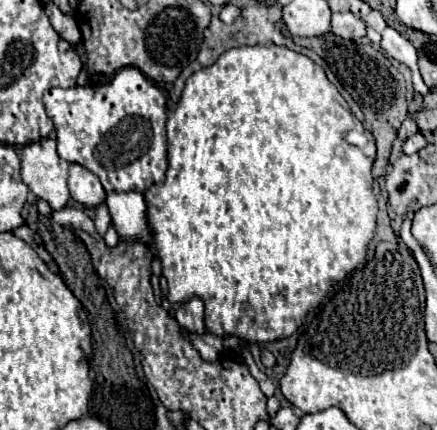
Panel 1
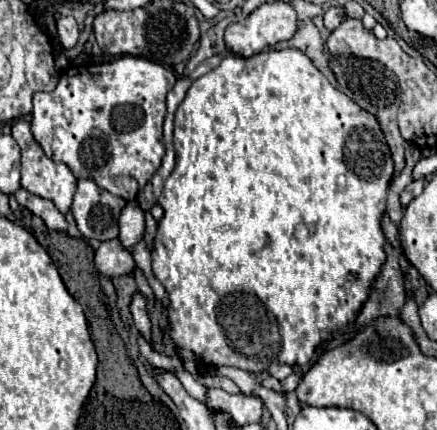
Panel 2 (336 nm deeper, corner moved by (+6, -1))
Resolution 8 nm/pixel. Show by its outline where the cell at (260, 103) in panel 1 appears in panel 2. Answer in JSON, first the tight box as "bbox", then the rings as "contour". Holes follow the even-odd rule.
{"bbox":[152,48,394,374],"contour":[[[294,48],[268,50],[252,58],[226,54],[216,68],[192,82],[186,98],[180,102],[174,114],[174,150],[176,166],[164,182],[160,194],[164,216],[158,222],[154,236],[152,272],[170,298],[168,334],[174,340],[176,348],[190,350],[198,358],[202,370],[216,366],[234,366],[250,374],[260,374],[270,364],[306,366],[320,342],[324,342],[332,332],[340,330],[356,318],[358,310],[372,294],[372,286],[386,260],[380,218],[386,208],[394,162],[378,120],[374,118],[374,114],[362,110],[344,92],[336,90],[322,76],[322,72],[318,72],[318,68],[310,64],[310,58],[302,56],[302,52],[294,52]]]}

